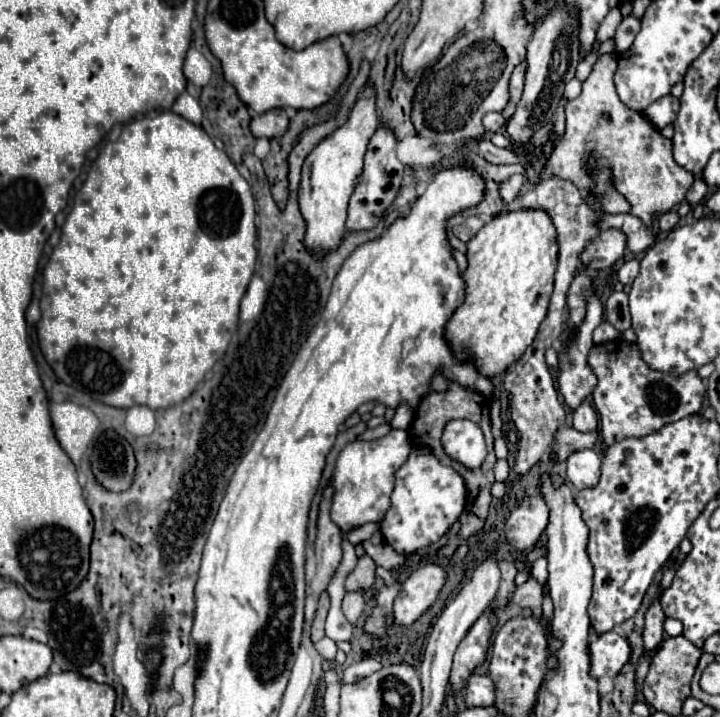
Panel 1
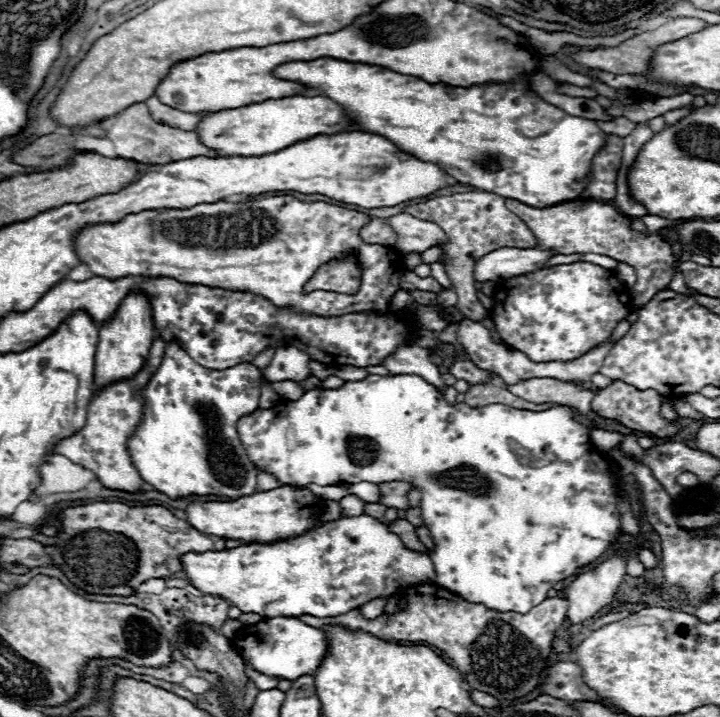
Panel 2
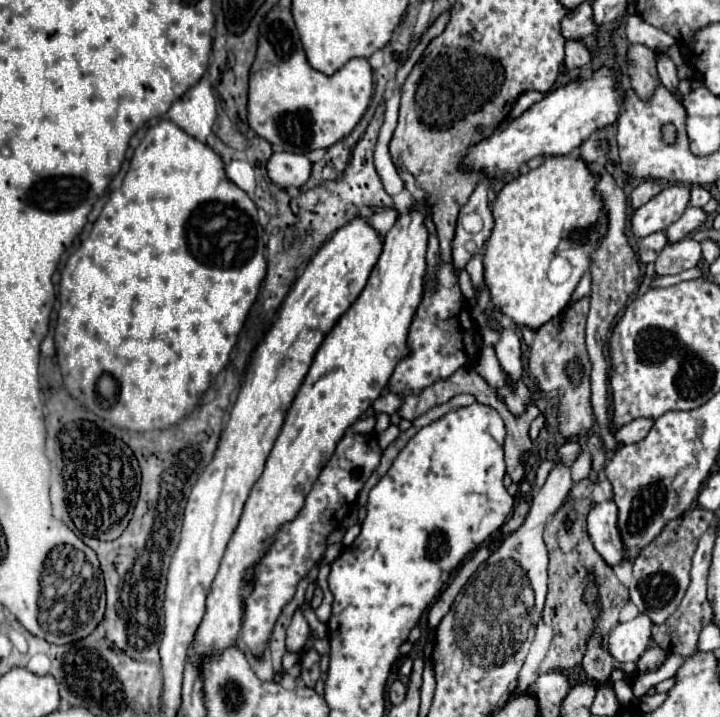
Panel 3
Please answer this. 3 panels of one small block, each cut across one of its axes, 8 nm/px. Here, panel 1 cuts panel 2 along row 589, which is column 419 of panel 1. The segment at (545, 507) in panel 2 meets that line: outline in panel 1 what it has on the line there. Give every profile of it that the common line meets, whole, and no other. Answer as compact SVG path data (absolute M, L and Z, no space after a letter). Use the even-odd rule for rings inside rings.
M412 448L406 464L394 474L392 504L380 522L384 542L402 556L436 544L460 518L466 500L466 480L452 466L442 466L430 448Z

